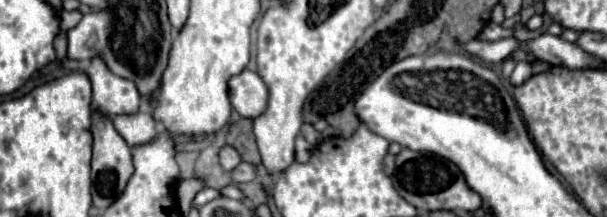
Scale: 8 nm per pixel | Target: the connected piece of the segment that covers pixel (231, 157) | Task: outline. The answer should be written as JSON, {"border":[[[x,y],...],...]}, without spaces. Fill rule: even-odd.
{"border":[[[224,146],[220,150],[220,164],[222,164],[222,168],[226,172],[232,172],[240,162],[242,162],[242,158],[240,158],[240,154],[232,146]]]}

